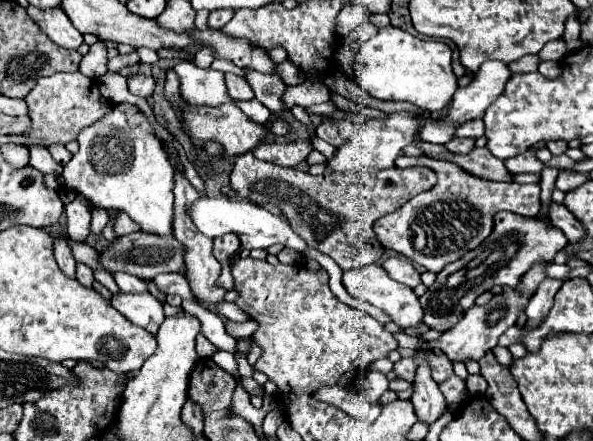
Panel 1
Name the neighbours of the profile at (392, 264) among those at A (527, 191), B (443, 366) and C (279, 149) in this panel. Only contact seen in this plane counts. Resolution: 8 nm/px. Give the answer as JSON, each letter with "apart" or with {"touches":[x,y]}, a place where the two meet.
{"A":{"touches":[407,258]},"B":"apart","C":"apart"}

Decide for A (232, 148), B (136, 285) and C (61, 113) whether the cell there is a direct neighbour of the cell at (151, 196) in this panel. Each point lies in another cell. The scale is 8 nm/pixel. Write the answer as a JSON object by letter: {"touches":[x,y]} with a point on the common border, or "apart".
{"A":"apart","B":"apart","C":{"touches":[95,122]}}

